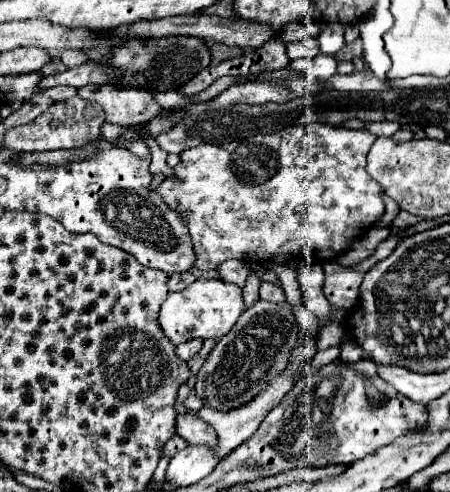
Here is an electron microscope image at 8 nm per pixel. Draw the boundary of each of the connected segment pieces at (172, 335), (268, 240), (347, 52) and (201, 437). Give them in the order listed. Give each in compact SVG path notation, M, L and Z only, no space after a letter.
M198 279L182 291L168 293L158 313L158 325L174 345L188 339L220 339L236 325L244 309L242 289L238 285L224 283L222 279Z
M310 123L310 125L290 125L278 133L272 135L254 135L242 141L234 141L228 145L200 145L196 149L188 149L180 155L180 163L174 167L176 177L166 177L162 181L162 185L156 189L164 201L176 209L182 217L184 223L188 225L188 231L192 235L192 243L194 243L194 251L196 251L196 267L198 269L216 269L220 263L228 261L228 259L240 259L246 263L266 263L278 255L300 255L300 253L314 253L316 261L326 261L332 259L334 255L338 255L340 251L346 251L354 239L362 237L372 225L378 223L378 219L384 215L384 203L380 197L380 185L366 173L366 155L372 147L372 143L376 141L376 135L372 135L366 129L344 129L344 127L332 127L332 125L324 125L324 123Z
M356 39L356 41L352 41L352 43L346 43L346 45L336 53L338 59L346 59L346 61L352 61L354 57L360 57L360 55L362 55L360 39Z
M184 413L176 417L176 433L190 445L214 445L216 431L202 421L196 413Z

